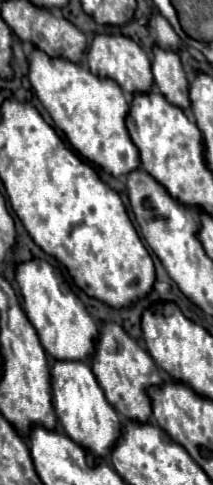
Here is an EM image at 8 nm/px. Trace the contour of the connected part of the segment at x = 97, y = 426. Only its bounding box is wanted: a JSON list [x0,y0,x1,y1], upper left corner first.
[51,361,119,457]

